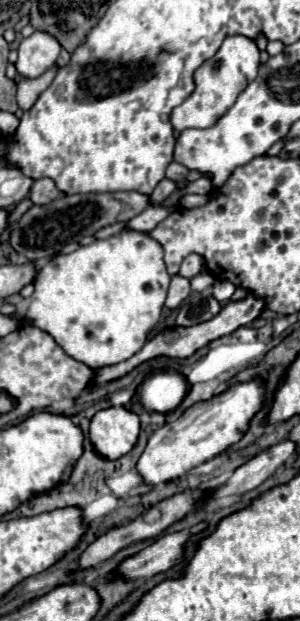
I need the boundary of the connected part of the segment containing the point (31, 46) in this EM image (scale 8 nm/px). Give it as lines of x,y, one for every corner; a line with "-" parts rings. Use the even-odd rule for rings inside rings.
34,30
32,36
20,42
16,62
18,74
26,78
36,78
44,74
56,62
60,50
60,42
54,36
48,36
48,32

